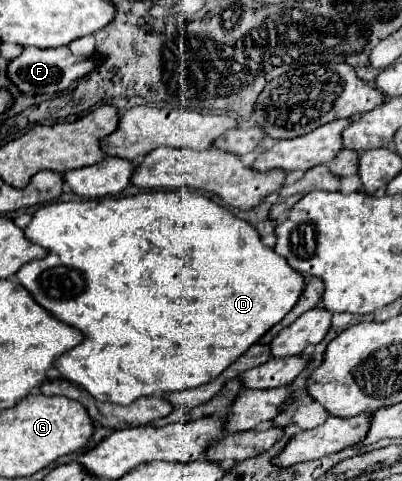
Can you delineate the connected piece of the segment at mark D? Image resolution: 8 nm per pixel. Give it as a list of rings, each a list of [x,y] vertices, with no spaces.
[[[186,188],[178,190],[154,190],[154,192],[140,192],[134,196],[118,196],[118,198],[98,198],[98,200],[72,200],[72,202],[52,202],[44,204],[36,210],[32,222],[24,230],[28,240],[34,244],[40,244],[42,248],[48,248],[48,256],[42,260],[34,260],[24,264],[18,270],[18,280],[28,288],[28,292],[40,302],[42,308],[46,308],[52,316],[58,320],[78,328],[84,332],[84,342],[76,348],[68,350],[56,360],[56,368],[60,374],[78,384],[80,388],[88,390],[96,400],[100,402],[112,402],[112,404],[130,404],[142,396],[156,396],[156,394],[168,394],[176,390],[188,390],[202,386],[206,382],[212,382],[222,374],[224,368],[228,368],[240,354],[244,354],[252,344],[256,344],[274,324],[278,324],[298,302],[306,282],[302,274],[296,274],[284,262],[282,256],[274,252],[274,248],[264,246],[260,240],[260,234],[256,228],[240,218],[236,218],[230,210],[216,204],[214,200],[206,198],[200,192],[192,192]]]

